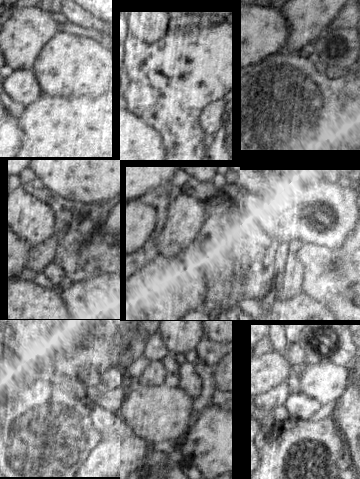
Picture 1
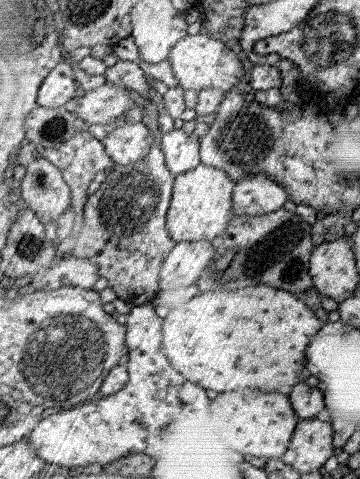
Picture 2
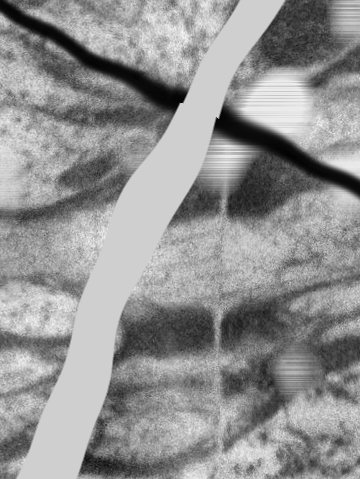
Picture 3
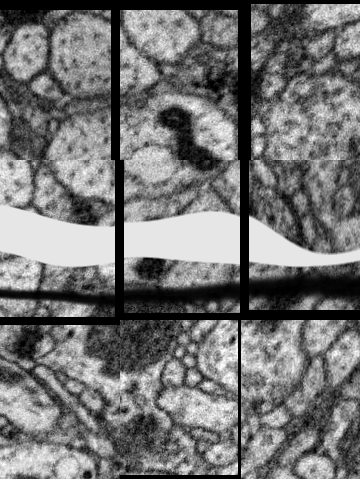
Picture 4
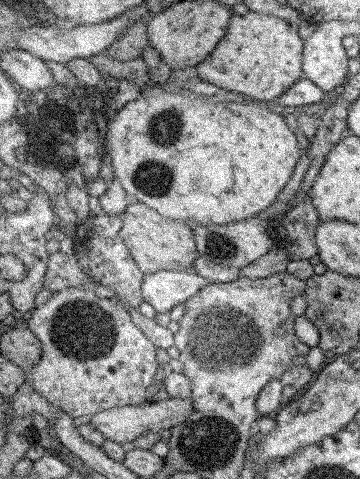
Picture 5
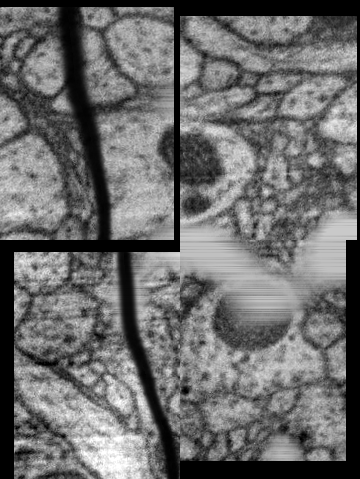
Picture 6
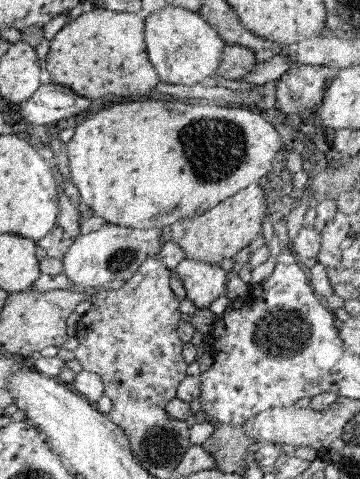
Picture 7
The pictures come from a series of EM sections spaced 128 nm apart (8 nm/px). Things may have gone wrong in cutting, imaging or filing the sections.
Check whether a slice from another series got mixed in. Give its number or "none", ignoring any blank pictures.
3

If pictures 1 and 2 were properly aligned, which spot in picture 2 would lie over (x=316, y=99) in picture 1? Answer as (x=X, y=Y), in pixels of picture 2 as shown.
(x=29, y=367)

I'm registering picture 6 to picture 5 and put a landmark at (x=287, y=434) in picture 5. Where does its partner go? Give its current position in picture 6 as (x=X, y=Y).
(x=102, y=443)

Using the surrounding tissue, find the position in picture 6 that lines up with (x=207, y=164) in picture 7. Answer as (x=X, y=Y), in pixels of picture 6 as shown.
(x=193, y=183)

